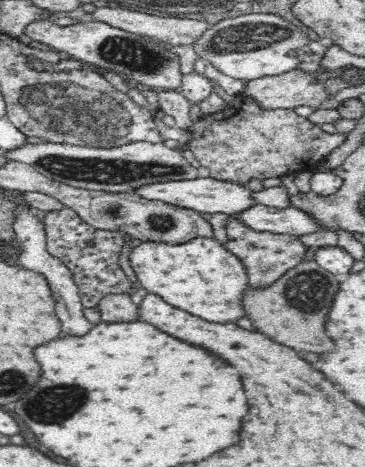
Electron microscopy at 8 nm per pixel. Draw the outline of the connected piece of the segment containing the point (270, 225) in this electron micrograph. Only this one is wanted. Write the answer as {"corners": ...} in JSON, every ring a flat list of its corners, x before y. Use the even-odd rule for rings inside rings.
{"corners":[[253,204,236,212,232,219,256,233,308,234,319,230,306,213,290,206,278,208]]}

